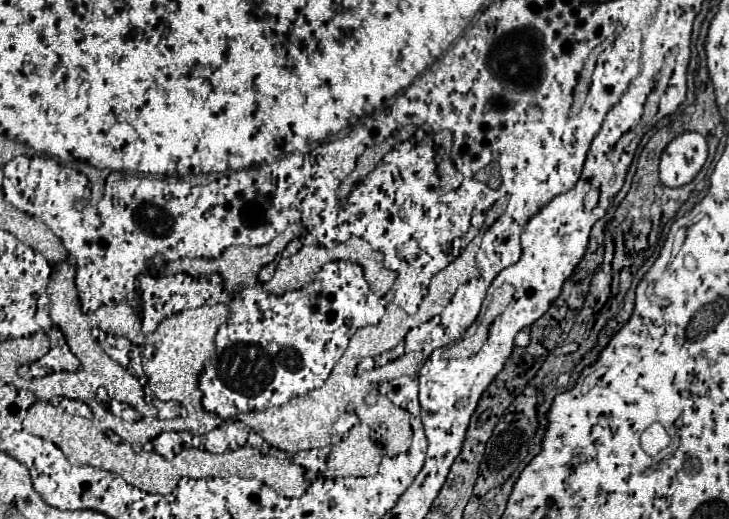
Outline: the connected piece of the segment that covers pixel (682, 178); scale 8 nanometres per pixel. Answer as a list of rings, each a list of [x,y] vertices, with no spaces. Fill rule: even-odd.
[[[696,131],[674,137],[660,155],[660,181],[668,187],[690,183],[708,157],[708,143]]]

